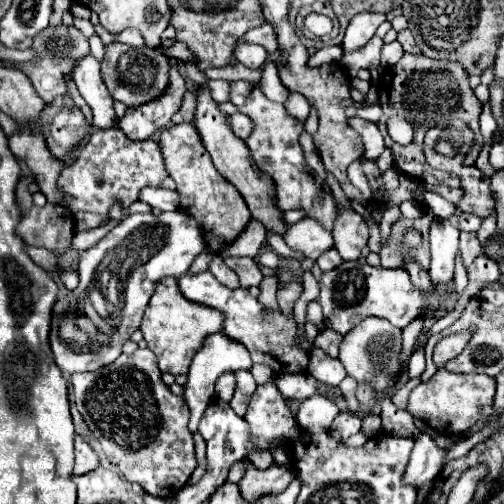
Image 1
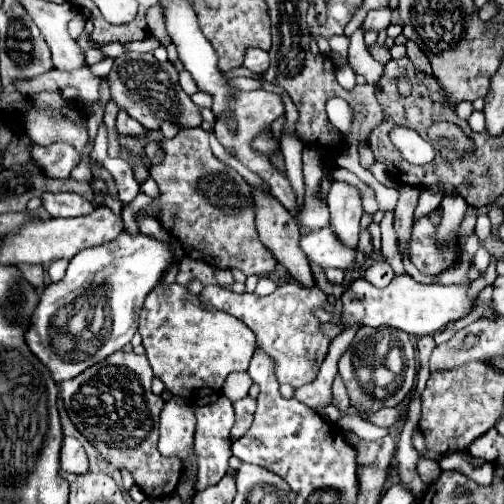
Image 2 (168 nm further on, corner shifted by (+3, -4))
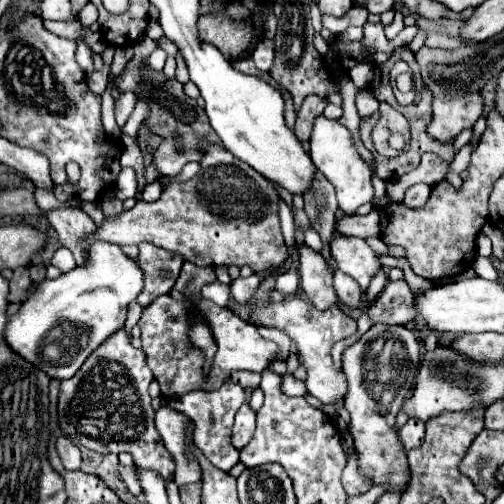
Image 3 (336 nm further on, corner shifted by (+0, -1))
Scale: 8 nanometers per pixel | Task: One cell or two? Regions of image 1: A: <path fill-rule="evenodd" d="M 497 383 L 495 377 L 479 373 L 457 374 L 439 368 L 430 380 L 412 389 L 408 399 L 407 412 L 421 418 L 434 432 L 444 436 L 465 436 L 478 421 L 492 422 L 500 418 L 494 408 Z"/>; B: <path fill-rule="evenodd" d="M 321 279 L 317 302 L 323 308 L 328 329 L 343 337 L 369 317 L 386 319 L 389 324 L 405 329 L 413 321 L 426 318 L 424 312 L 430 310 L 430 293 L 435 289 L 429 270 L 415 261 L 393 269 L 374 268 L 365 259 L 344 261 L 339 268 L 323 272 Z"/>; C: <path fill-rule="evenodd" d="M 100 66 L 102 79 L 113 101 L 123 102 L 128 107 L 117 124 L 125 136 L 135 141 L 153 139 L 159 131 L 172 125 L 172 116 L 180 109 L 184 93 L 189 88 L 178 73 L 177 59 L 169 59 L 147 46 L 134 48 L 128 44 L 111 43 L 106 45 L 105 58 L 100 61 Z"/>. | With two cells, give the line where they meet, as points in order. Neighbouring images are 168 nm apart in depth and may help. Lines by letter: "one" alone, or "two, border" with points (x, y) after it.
A: one
B: two, border (401, 268), (407, 272), (410, 280), (417, 287), (430, 292)
C: two, border (170, 59), (168, 89), (159, 98), (128, 108)

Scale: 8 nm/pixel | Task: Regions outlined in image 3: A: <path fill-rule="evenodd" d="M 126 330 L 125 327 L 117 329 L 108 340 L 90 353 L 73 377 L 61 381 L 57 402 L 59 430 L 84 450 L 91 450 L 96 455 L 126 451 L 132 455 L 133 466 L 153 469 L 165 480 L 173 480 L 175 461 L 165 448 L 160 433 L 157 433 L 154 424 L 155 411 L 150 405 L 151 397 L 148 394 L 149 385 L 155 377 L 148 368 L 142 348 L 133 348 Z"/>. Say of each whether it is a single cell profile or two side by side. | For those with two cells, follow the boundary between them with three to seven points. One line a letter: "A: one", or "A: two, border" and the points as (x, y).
A: one

